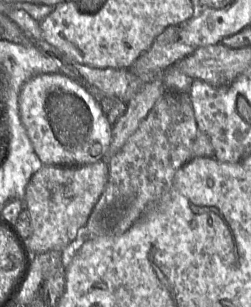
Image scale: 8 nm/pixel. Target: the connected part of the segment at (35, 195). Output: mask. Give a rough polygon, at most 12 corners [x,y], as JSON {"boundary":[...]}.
{"boundary":[[107,160],[43,166],[25,190],[32,254],[63,251],[108,181]]}

